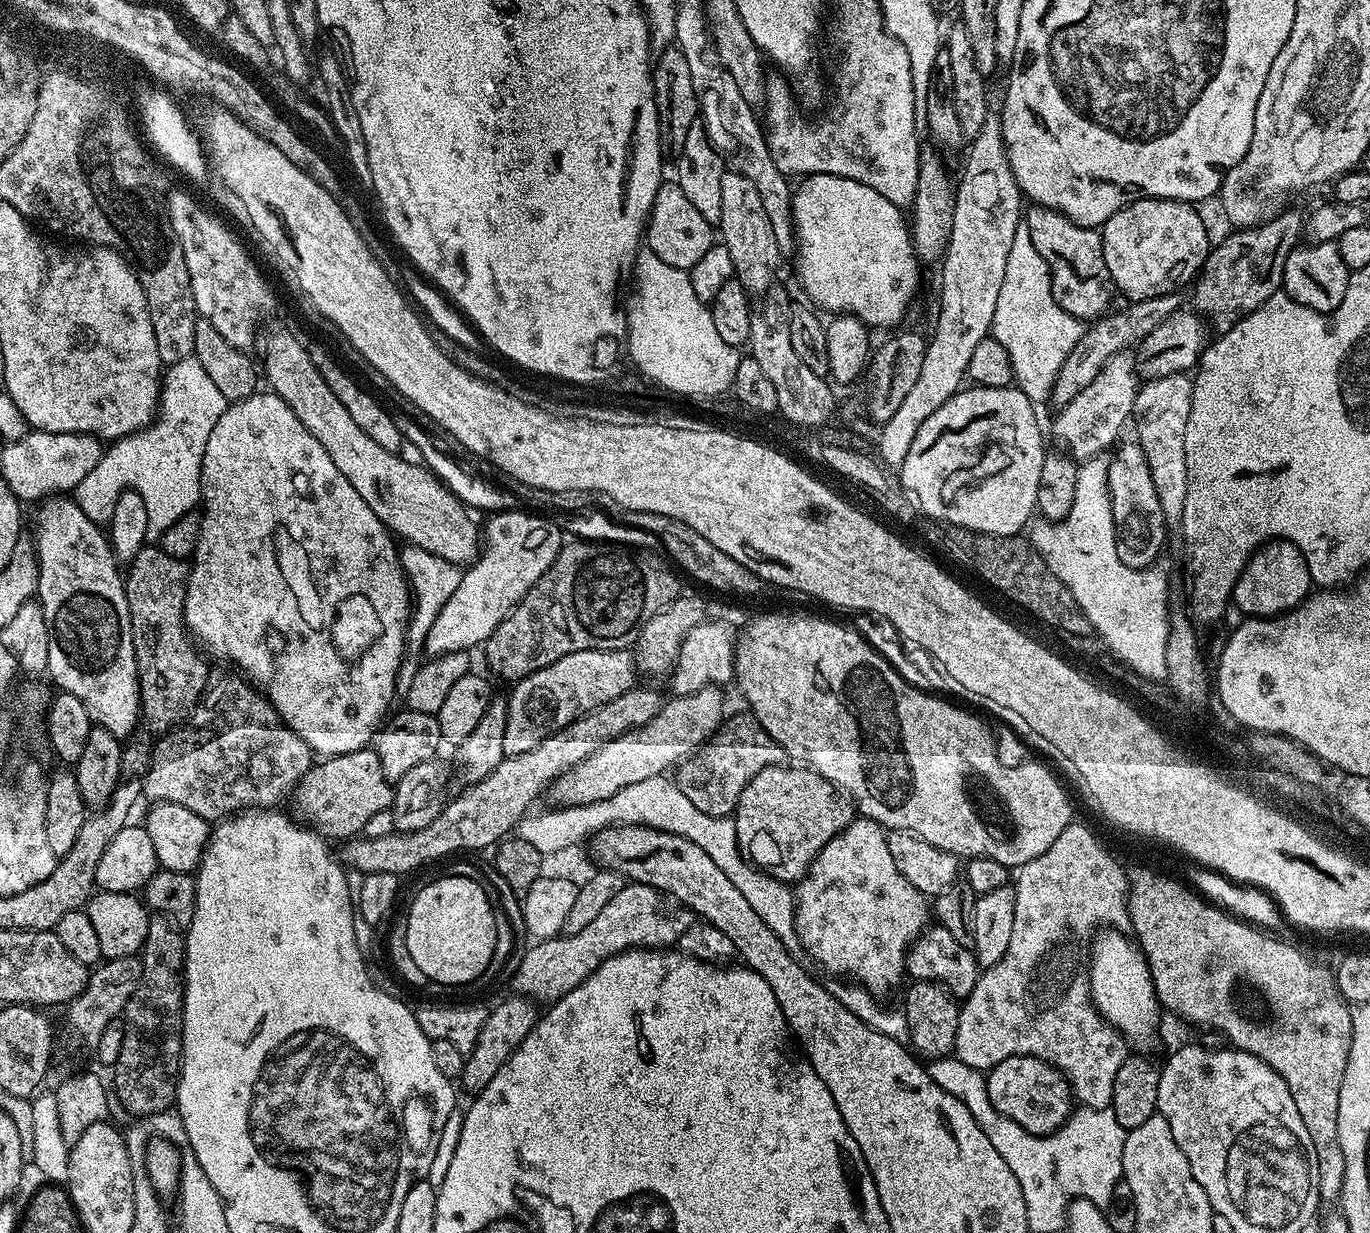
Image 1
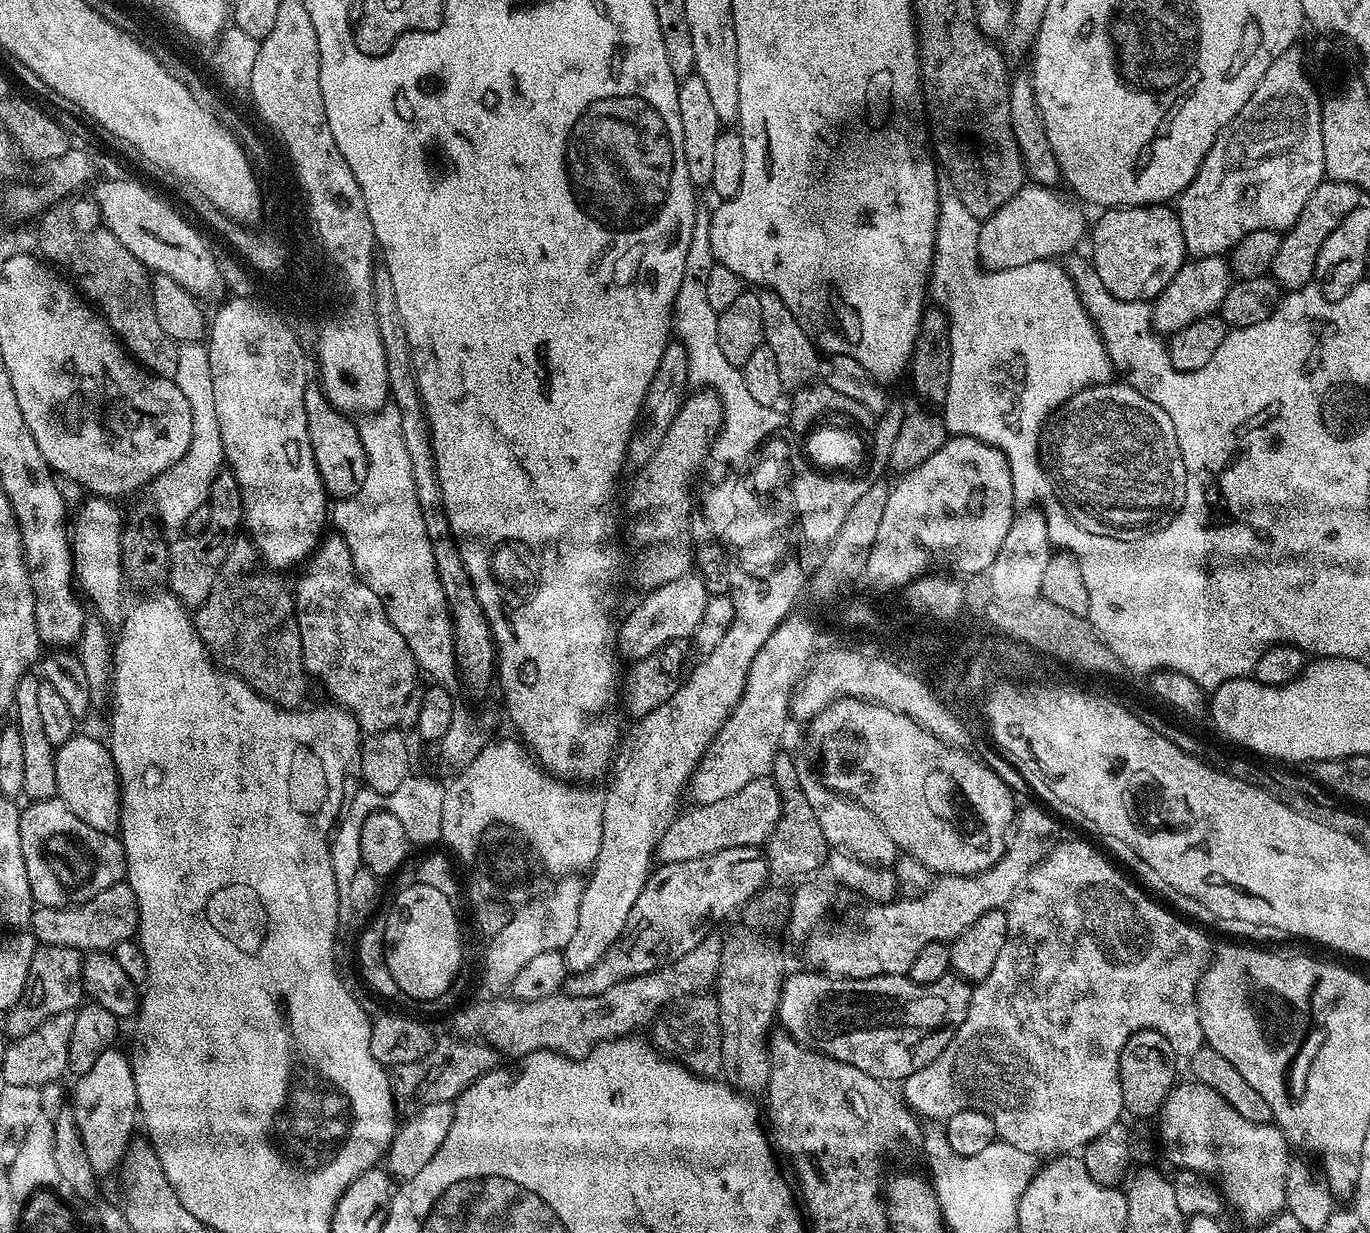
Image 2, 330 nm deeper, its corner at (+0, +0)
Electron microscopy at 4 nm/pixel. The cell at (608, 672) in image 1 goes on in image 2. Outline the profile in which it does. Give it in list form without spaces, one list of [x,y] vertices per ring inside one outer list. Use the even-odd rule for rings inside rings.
[[[691,571],[682,574],[682,578],[674,578],[674,582],[666,582],[666,586],[645,591],[643,595],[640,605],[618,628],[619,655],[629,656],[628,660],[632,662],[654,654],[672,641],[684,642],[692,637],[696,633],[698,621],[702,619],[702,610],[706,610],[710,593],[706,590],[704,579]]]

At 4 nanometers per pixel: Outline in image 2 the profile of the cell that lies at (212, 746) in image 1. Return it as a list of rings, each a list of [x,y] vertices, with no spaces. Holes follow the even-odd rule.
[[[238,538],[230,546],[222,566],[218,566],[214,586],[203,604],[194,612],[196,635],[208,649],[208,655],[219,667],[234,670],[237,676],[246,681],[251,688],[274,702],[279,708],[296,710],[301,707],[304,695],[308,692],[310,677],[304,671],[302,658],[302,638],[296,621],[296,606],[293,593],[284,585],[279,571],[267,567],[260,559],[260,551],[251,539]]]

